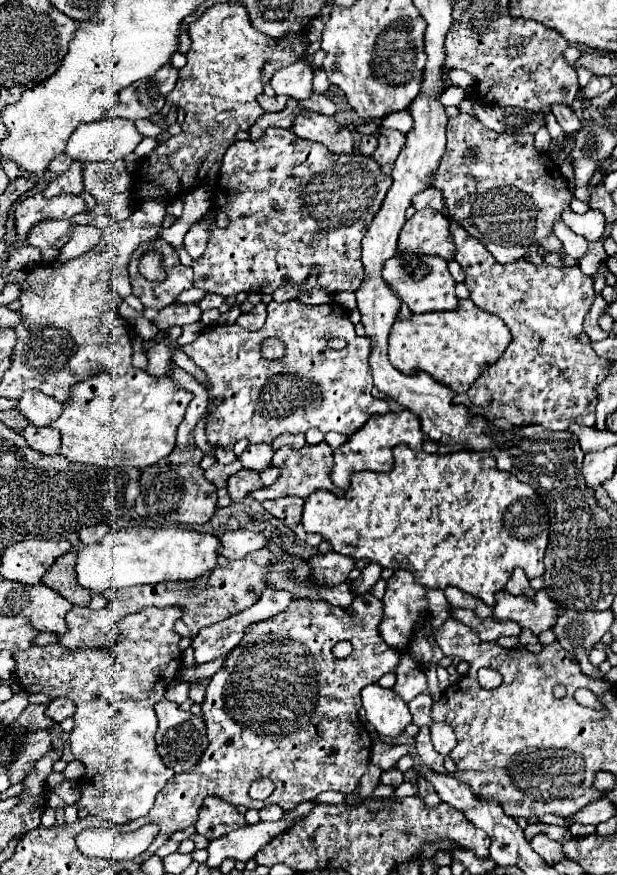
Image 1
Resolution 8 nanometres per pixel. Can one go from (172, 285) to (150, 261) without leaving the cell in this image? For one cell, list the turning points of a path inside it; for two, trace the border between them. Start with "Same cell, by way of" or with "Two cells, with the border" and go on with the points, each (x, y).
Two cells, with the border (146, 280), (164, 280), (167, 277), (168, 271)

